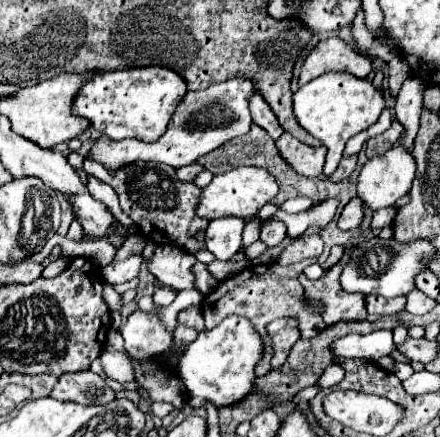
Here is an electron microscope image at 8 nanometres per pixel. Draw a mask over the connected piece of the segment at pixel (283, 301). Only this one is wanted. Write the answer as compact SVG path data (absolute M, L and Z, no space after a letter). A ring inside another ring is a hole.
M306 259L294 265L276 265L276 263L262 263L262 265L250 265L246 267L242 273L222 281L214 291L210 291L204 301L202 301L202 313L206 319L206 329L214 329L226 315L238 314L242 315L256 325L256 330L264 341L264 355L255 367L257 377L261 377L270 373L271 357L273 350L271 339L267 335L266 327L270 321L278 319L278 317L296 317L298 319L303 339L312 339L316 337L322 329L324 329L324 321L318 313L314 313L306 301L304 301L304 289L298 281L298 275L302 273L304 267L318 263L318 259ZM250 313L250 315L248 315ZM305 328L305 331L304 331Z

